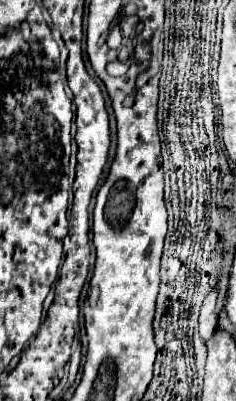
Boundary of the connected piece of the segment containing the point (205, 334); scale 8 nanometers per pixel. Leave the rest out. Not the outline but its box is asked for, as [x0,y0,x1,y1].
[199,288,217,340]

